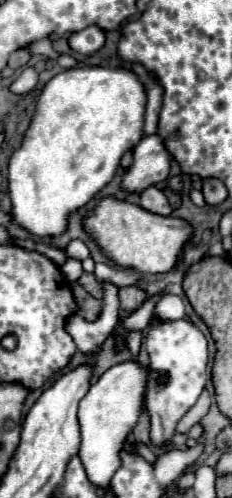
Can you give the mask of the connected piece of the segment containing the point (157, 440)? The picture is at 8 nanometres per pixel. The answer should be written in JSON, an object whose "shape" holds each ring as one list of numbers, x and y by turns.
{"shape":[[175,320,175,322,161,322,155,326,149,336,147,336,147,352,149,352,149,366,153,370,153,378,161,374,169,374,169,384,167,386,157,386,155,382,149,388,147,394,147,412,151,416,151,444,153,446,171,446,171,440,175,436,175,426,183,418,183,414,197,402,199,394,205,388,205,370,207,370,207,340,201,334,199,328,189,324,187,320]]}

